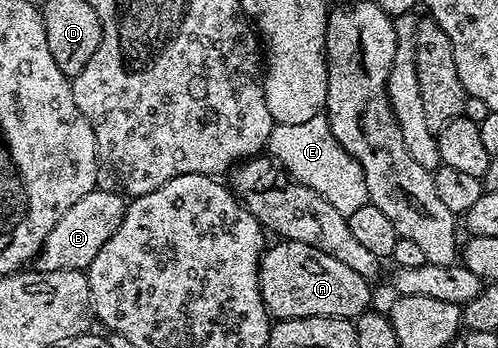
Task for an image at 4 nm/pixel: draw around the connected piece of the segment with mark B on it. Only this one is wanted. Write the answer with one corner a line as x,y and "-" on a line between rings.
98,190
85,194
65,214
61,214
61,222
49,230
49,238
45,238
43,249
37,257
37,268
40,272
52,272
53,270
77,270
82,272
97,258
101,246
117,234
117,226
127,213
128,201
116,192
100,192

